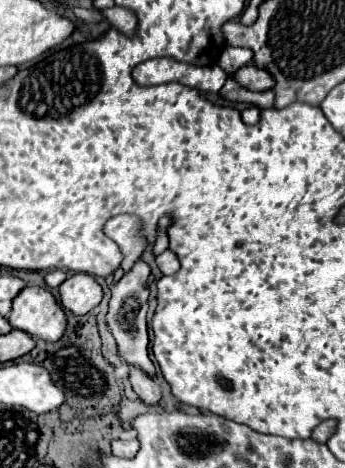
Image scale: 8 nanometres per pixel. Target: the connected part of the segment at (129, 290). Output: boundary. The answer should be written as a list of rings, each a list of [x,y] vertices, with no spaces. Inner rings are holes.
[[[137,262],[131,272],[127,272],[115,286],[113,286],[113,296],[109,300],[109,312],[107,312],[107,324],[117,340],[117,348],[119,354],[123,356],[123,360],[131,366],[141,368],[147,376],[155,378],[155,366],[149,360],[149,352],[147,352],[147,296],[149,296],[149,288],[147,288],[147,276],[151,274],[151,268],[145,262]]]

